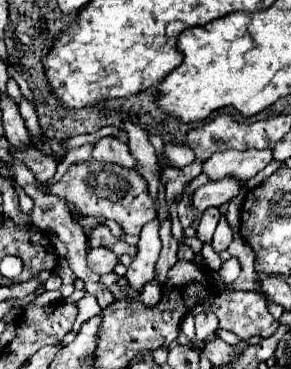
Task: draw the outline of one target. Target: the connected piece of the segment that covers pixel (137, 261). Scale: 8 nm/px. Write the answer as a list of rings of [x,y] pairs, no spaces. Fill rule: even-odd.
[[[158,217],[142,227],[140,241],[138,241],[138,253],[136,253],[132,265],[128,267],[128,273],[126,273],[130,287],[138,293],[142,291],[144,283],[154,277],[154,267],[156,267],[156,261],[158,261],[160,249],[162,249],[158,229],[160,229]]]

